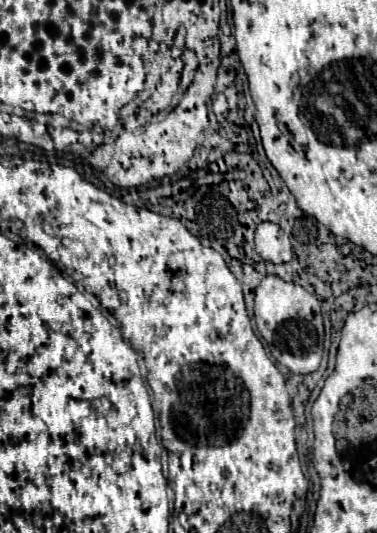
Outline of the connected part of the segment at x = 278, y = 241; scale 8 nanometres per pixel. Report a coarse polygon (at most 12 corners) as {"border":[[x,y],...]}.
{"border":[[274,222],[256,228],[256,252],[266,262],[292,258],[284,230]]}

